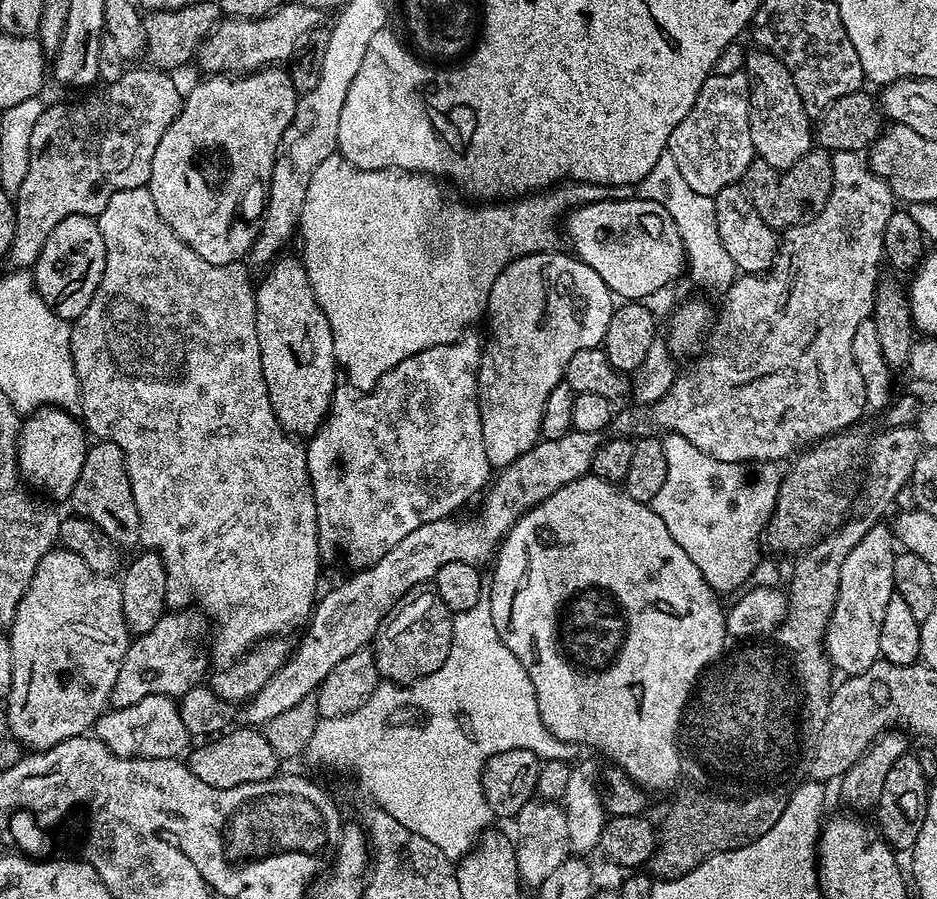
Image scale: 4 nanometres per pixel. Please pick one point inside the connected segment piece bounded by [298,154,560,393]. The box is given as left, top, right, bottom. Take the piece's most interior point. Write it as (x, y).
(396, 268)

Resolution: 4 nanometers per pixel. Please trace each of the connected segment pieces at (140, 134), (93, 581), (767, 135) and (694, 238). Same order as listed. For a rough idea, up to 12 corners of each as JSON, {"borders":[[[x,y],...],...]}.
{"borders":[[[124,70],[49,103],[14,193],[13,269],[147,185],[182,88]],[[54,547],[10,623],[8,731],[42,752],[109,707],[119,579]],[[747,53],[750,136],[771,168],[814,148],[814,124],[783,62]],[[669,152],[635,185],[678,226],[686,268],[704,288],[736,279],[715,199]]]}

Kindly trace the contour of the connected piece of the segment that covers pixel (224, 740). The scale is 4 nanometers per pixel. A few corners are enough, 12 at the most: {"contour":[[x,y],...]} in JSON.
{"contour":[[238,726],[187,757],[206,786],[277,775],[263,731]]}

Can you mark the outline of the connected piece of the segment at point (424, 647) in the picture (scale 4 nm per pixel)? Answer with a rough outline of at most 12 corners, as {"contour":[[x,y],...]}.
{"contour":[[409,595],[376,631],[381,677],[413,684],[450,654],[453,615]]}

